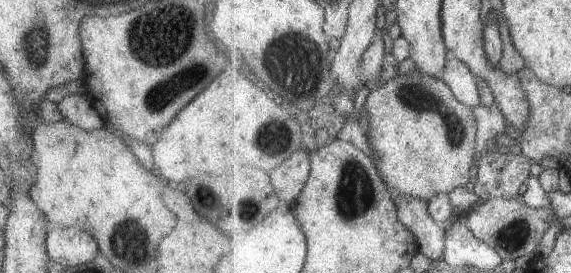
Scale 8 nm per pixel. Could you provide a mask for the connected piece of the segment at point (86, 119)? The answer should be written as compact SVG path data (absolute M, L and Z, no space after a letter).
M66 95L56 105L64 120L81 130L94 131L104 128L101 115L83 95Z

